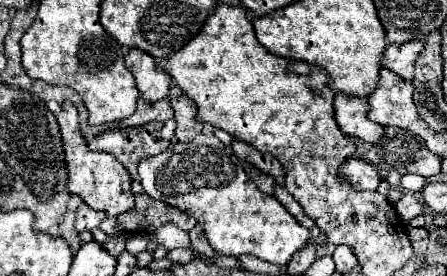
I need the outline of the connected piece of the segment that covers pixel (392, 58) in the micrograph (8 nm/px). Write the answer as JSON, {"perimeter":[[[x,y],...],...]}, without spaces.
{"perimeter":[[[425,39],[407,41],[401,45],[387,45],[381,65],[387,67],[389,71],[397,73],[399,77],[413,81],[413,65],[415,65],[417,57],[421,55],[421,49],[425,49]]]}

